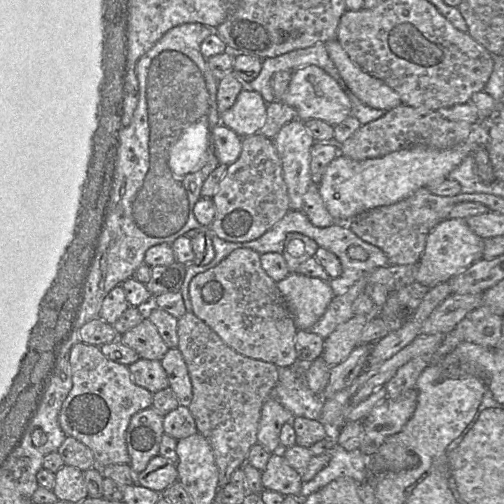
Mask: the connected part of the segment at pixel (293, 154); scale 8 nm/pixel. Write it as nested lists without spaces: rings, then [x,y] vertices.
[[[295,118],[280,129],[273,141],[282,164],[289,207],[302,211],[304,195],[312,183],[310,152],[315,139],[305,122]]]

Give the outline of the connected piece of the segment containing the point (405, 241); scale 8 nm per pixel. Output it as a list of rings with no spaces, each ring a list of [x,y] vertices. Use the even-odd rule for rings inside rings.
[[[427,187],[416,190],[411,196],[388,206],[362,212],[347,224],[363,241],[380,248],[389,260],[389,265],[416,264],[422,256],[428,235],[458,203],[467,202],[466,194],[438,196]]]

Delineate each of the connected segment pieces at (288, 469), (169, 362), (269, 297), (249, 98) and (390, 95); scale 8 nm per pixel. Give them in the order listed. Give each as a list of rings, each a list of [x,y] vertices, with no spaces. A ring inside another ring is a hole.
[[[281,452],[271,454],[261,478],[264,489],[284,496],[298,496],[303,484],[301,474],[288,464]]]
[[[177,347],[169,349],[161,364],[167,373],[169,387],[174,391],[179,405],[188,407],[193,397],[192,384],[182,353]]]
[[[249,248],[232,251],[217,266],[197,274],[189,285],[192,313],[204,321],[237,353],[277,367],[297,361],[297,327],[287,302],[261,266],[258,252]]]
[[[243,89],[233,106],[221,114],[221,123],[240,137],[259,133],[265,124],[267,105],[260,93]]]
[[[337,39],[326,42],[326,49],[347,88],[364,104],[384,111],[402,104],[398,93],[357,66]]]

